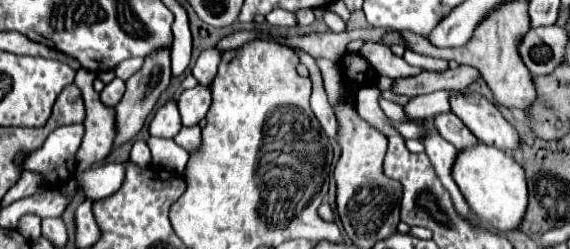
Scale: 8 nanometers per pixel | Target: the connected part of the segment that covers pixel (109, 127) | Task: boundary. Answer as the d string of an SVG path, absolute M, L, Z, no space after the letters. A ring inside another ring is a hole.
M85 68L77 70L75 86L81 90L83 102L85 102L85 136L77 150L77 170L75 174L83 174L87 168L91 168L95 162L101 162L113 144L115 136L115 120L113 120L113 108L107 108L101 104L99 94L93 90L95 74L91 74Z

